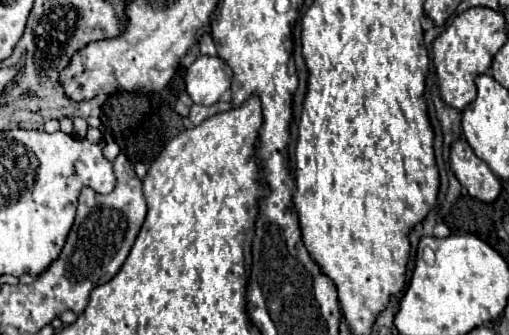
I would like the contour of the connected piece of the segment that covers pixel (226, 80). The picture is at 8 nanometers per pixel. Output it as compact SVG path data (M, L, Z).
M198 56L186 70L186 92L196 104L212 106L230 88L232 70L218 56Z

